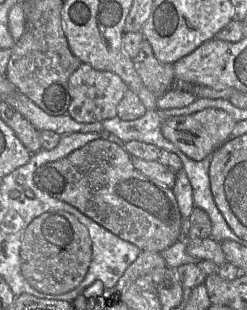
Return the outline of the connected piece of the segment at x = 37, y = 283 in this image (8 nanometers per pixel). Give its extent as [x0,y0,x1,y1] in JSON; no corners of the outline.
[21,211,92,294]

